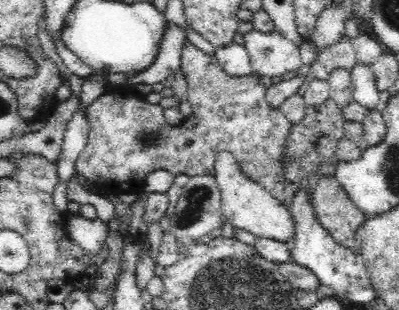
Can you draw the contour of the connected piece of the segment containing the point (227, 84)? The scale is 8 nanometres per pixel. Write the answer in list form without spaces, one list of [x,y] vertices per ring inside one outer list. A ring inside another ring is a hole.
[[[188,39],[181,44],[179,72],[187,82],[186,99],[192,106],[191,116],[179,125],[170,125],[163,116],[164,108],[159,104],[146,101],[145,95],[137,88],[116,87],[101,95],[86,108],[86,118],[90,126],[87,146],[76,162],[77,174],[90,181],[102,192],[140,192],[144,190],[145,179],[154,170],[167,170],[171,174],[187,176],[213,175],[213,162],[217,152],[227,151],[233,154],[236,163],[245,176],[265,187],[277,200],[283,202],[285,194],[284,146],[290,135],[292,124],[281,112],[266,99],[266,87],[261,84],[257,74],[233,77],[229,76],[214,58],[201,51]]]

